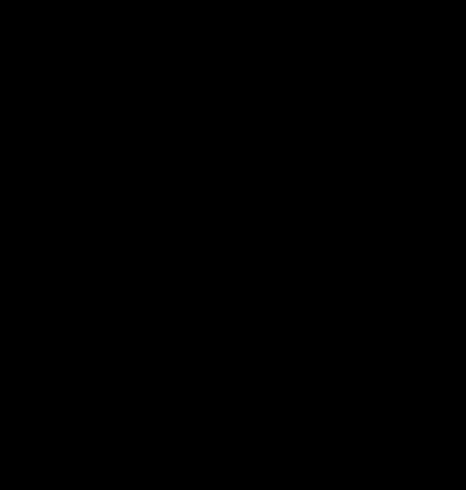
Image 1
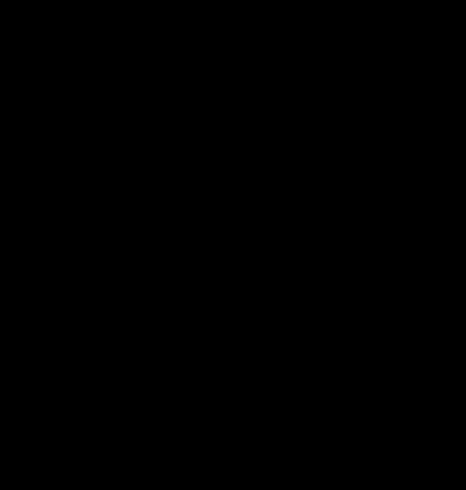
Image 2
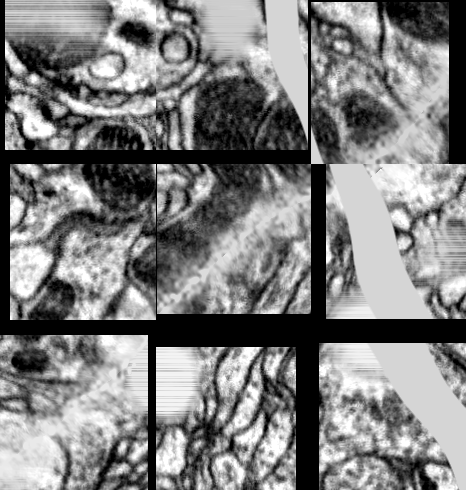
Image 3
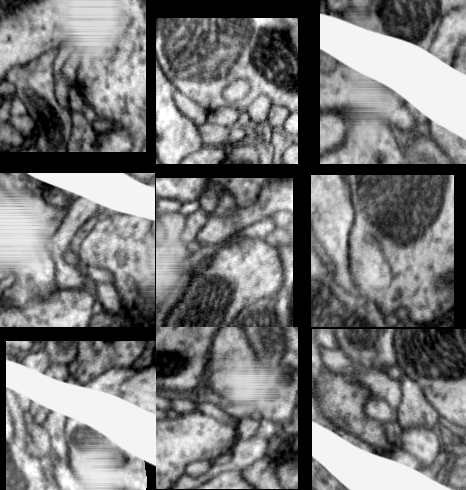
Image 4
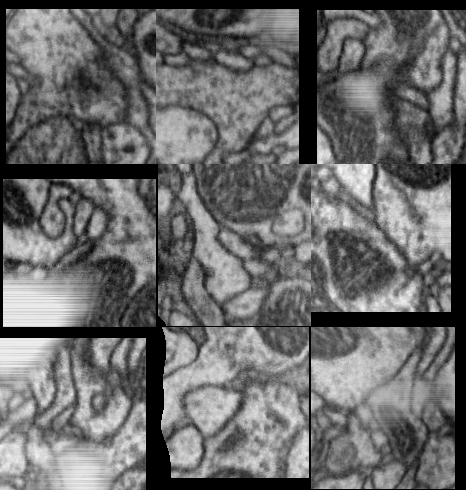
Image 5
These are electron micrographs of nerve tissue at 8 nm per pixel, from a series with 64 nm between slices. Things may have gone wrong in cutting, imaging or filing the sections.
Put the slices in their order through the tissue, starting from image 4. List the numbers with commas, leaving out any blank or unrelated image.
4, 5, 3

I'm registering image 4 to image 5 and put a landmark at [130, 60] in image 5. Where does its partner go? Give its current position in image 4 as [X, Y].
[55, 451]

